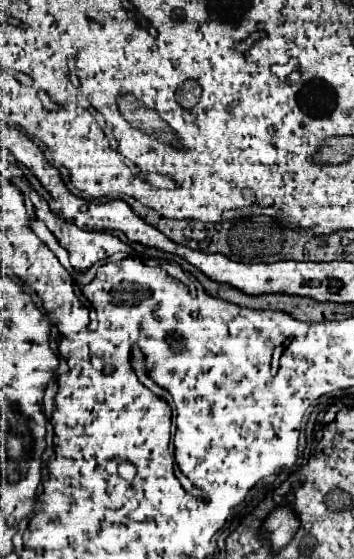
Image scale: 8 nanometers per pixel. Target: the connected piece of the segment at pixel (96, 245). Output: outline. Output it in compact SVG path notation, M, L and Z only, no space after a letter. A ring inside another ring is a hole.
M46 202L34 205L35 217L45 223L48 214L50 220L50 230L52 234L58 238L58 242L69 252L69 258L74 270L84 272L88 270L94 262L104 260L116 252L126 252L130 254L130 246L124 244L120 238L108 234L108 232L88 232L82 228L78 228L76 224L70 224L66 220L62 220L60 216L56 216L54 212L50 212Z

